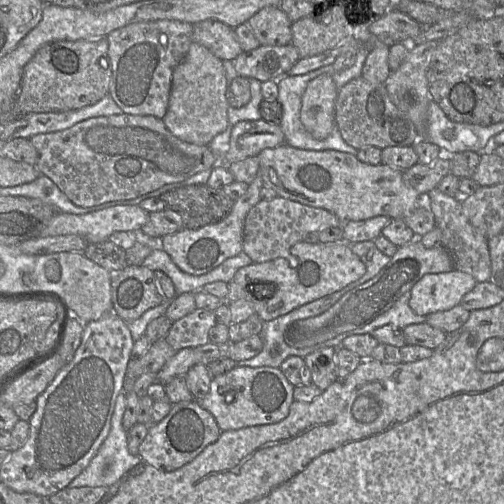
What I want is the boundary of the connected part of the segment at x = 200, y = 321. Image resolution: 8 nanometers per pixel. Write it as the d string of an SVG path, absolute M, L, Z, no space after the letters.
M196 308L173 322L166 342L176 351L209 343L209 331L217 323L213 311Z

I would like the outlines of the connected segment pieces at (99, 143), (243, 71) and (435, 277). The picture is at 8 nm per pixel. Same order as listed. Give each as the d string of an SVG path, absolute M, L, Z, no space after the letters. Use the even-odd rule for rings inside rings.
M118 115L89 118L72 127L29 138L38 153L36 164L40 175L49 177L77 206L91 207L114 200L130 200L152 192L163 185L181 182L214 167L218 162L209 146L184 142L154 116Z
M292 43L284 46L260 45L251 51L243 51L233 60L233 64L238 75L265 82L277 81L288 75L299 59L299 53Z
M455 269L450 272L426 274L411 288L409 306L420 316L449 310L459 305L463 296L470 292L476 283L473 276Z

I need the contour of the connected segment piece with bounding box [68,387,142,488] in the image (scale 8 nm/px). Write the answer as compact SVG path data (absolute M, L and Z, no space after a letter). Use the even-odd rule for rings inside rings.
M123 390L117 397L110 432L87 468L68 487L110 487L141 461L128 450L127 430L122 425L127 398Z

